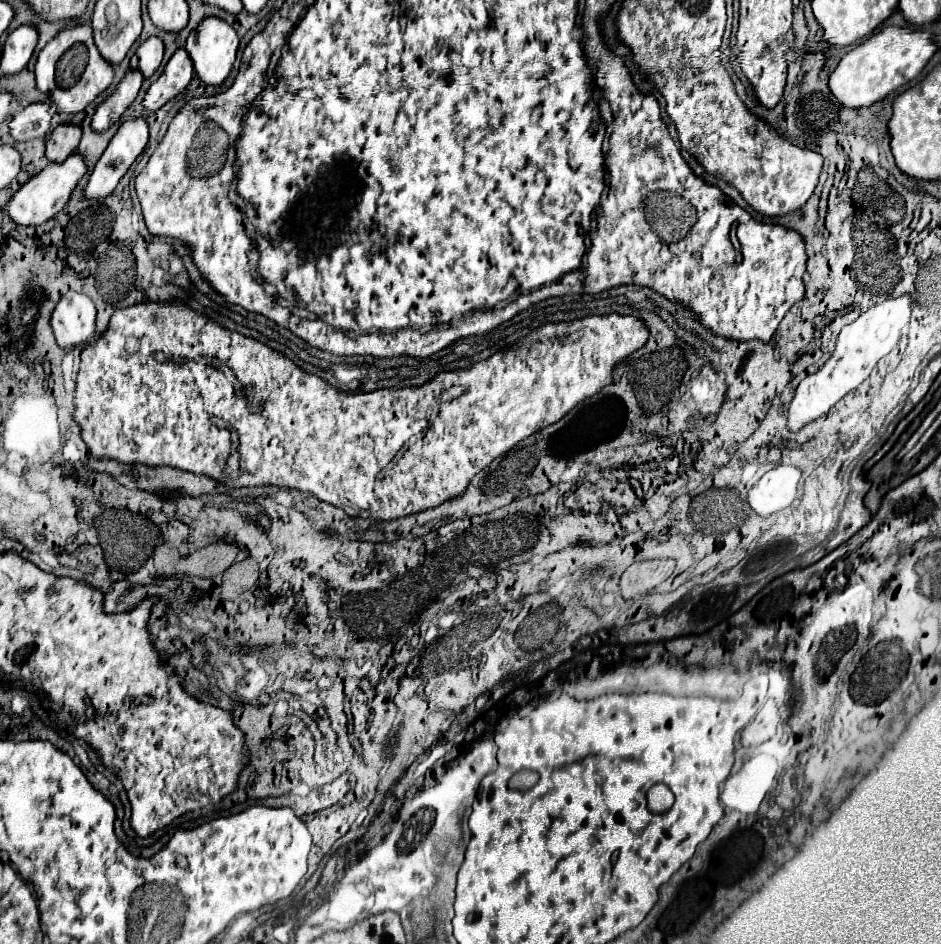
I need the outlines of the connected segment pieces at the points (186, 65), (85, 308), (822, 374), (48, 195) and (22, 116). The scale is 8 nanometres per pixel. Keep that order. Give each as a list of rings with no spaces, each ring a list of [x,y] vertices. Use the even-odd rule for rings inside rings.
[[[179,48],[171,60],[167,62],[163,74],[151,84],[143,98],[143,106],[147,112],[159,110],[171,98],[175,98],[193,78],[193,62],[185,48]]]
[[[69,290],[57,302],[51,314],[51,326],[55,340],[61,348],[69,350],[79,342],[87,342],[95,336],[95,304],[89,296]]]
[[[905,294],[875,304],[873,308],[863,312],[855,322],[847,324],[839,334],[835,354],[815,374],[809,374],[797,386],[788,409],[789,429],[797,432],[809,422],[826,414],[845,394],[855,390],[871,374],[877,362],[895,348],[901,332],[909,324],[909,316],[911,316],[911,296]]]
[[[71,154],[71,156],[69,156],[67,160],[63,160],[61,164],[59,164],[59,162],[51,162],[43,172],[35,174],[33,178],[29,178],[29,180],[9,198],[9,202],[7,202],[7,206],[5,206],[7,216],[9,216],[15,224],[19,224],[19,226],[39,226],[39,224],[51,220],[55,214],[59,214],[59,212],[65,208],[65,204],[67,204],[73,188],[77,186],[77,182],[81,180],[81,176],[83,176],[85,172],[87,172],[85,160],[83,160],[79,154]]]
[[[49,104],[21,106],[9,122],[13,140],[15,142],[27,142],[31,138],[39,138],[39,136],[49,134],[49,128],[51,128],[49,118],[51,118]]]

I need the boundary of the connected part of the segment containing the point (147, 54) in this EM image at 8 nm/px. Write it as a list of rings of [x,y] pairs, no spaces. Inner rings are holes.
[[[157,36],[147,38],[139,48],[137,48],[137,58],[139,58],[139,70],[143,72],[145,78],[149,78],[161,64],[163,60],[163,42]]]

